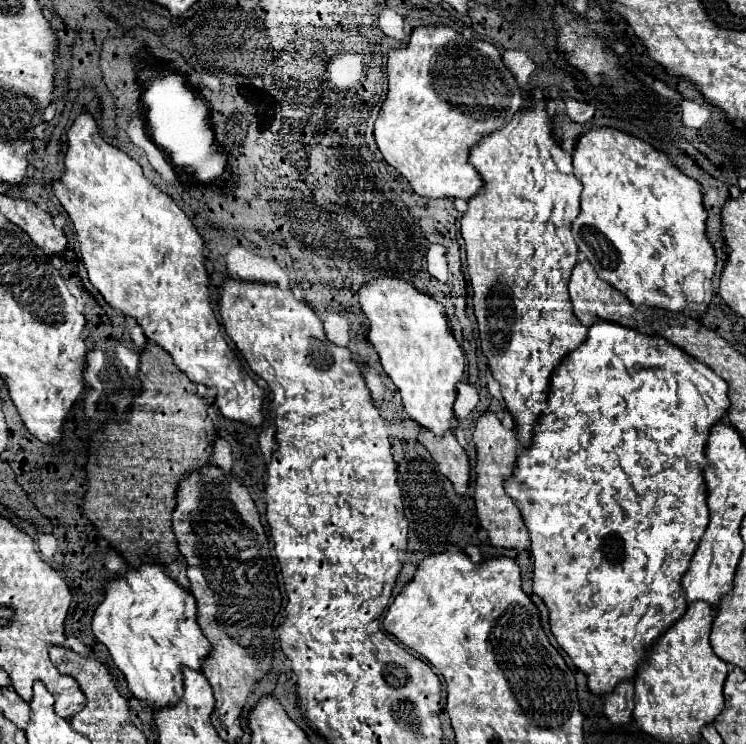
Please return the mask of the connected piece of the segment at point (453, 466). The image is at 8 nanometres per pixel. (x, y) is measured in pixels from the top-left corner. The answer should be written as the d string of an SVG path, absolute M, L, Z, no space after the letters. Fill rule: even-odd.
M420 428L418 442L428 448L432 458L438 462L440 472L454 484L456 492L466 494L470 466L466 450L458 444L454 432L448 430L444 436L436 436L434 432L428 432L428 428Z

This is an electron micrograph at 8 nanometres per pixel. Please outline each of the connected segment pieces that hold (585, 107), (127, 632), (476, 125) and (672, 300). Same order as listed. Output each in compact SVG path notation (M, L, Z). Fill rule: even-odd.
M560 92L564 96L564 104L566 104L566 114L570 120L578 122L578 124L584 124L588 122L592 116L594 116L594 106L584 102L584 100L574 100L570 98L566 92Z
M140 564L140 568L128 566L124 574L118 574L118 576L114 576L112 580L108 580L106 586L104 586L104 600L100 602L100 606L96 608L94 618L92 618L92 632L94 632L94 636L110 650L110 656L112 656L114 664L124 672L130 692L132 692L136 698L144 700L144 702L146 702L148 706L152 706L152 708L162 708L162 706L168 706L168 704L176 704L176 702L182 698L182 668L188 666L188 668L200 670L202 658L208 656L208 652L210 652L210 642L202 636L200 626L198 626L198 622L196 622L196 600L194 600L194 596L192 596L188 590L184 590L176 580L172 580L172 578L166 574L166 570L164 570L162 564Z
M418 24L414 26L410 40L402 48L388 52L388 96L376 118L376 144L384 160L396 168L412 186L412 190L426 198L464 198L474 196L482 178L468 162L468 148L476 144L484 134L502 128L514 112L524 104L518 84L514 86L512 72L498 56L498 48L484 40L464 42L464 38L446 24Z
M602 126L582 134L576 140L572 156L576 176L584 184L580 194L580 214L572 224L572 232L580 252L590 260L598 276L608 280L616 290L624 292L634 306L658 306L672 312L682 312L688 306L692 314L704 312L712 299L712 274L716 268L716 256L704 234L708 212L702 206L700 184L688 178L666 152L658 152L642 138L612 126ZM698 270L704 272L702 304L688 302L682 292L684 278Z

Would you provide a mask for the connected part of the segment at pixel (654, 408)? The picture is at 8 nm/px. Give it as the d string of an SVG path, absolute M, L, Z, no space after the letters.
M596 320L594 324L590 324L588 328L588 336L586 340L572 352L572 354L566 354L566 358L562 360L562 364L554 370L552 378L550 378L550 396L548 396L548 404L546 404L546 410L540 414L536 426L534 426L534 434L532 434L532 440L528 446L522 446L520 448L520 454L518 454L518 460L516 460L516 468L514 468L514 474L504 482L506 486L506 494L516 502L516 506L520 508L522 512L522 518L526 522L526 528L530 530L530 554L533 558L533 592L536 592L548 606L550 610L550 626L552 626L552 634L556 636L558 644L568 652L568 656L572 658L572 662L576 664L576 668L580 668L582 672L588 674L588 688L594 692L594 694L608 694L616 688L616 684L620 684L622 680L630 680L634 674L636 674L636 668L644 656L644 648L648 644L652 644L652 640L656 640L660 636L662 630L666 630L670 624L674 624L686 610L686 600L684 600L684 594L682 594L682 576L690 564L690 558L694 554L694 550L698 548L698 542L708 526L708 504L706 504L706 484L704 484L704 476L702 476L702 470L704 470L704 460L706 460L706 442L708 442L708 436L710 436L710 430L714 424L722 422L722 418L728 414L728 408L730 408L730 398L728 398L728 384L716 376L712 372L712 368L708 368L704 362L696 360L694 356L688 356L688 352L684 352L682 348L676 348L676 344L668 344L668 340L664 340L662 336L644 336L642 332L636 332L634 328L624 328L622 324L608 324L606 320Z

